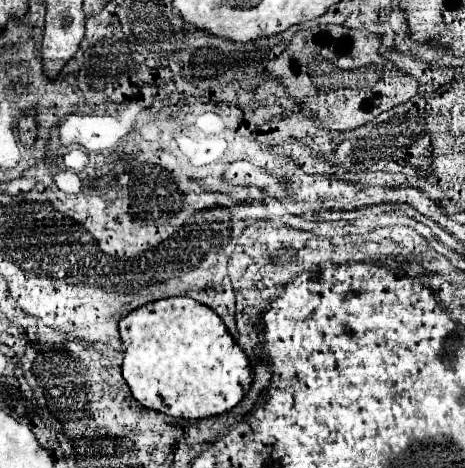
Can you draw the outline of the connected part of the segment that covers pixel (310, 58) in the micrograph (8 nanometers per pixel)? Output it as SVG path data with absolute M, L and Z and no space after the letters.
M336 24L298 30L286 50L274 60L274 66L268 66L268 72L282 80L290 96L318 120L320 128L350 130L410 100L418 90L414 76L404 74L378 54L380 44L382 40L376 34Z

